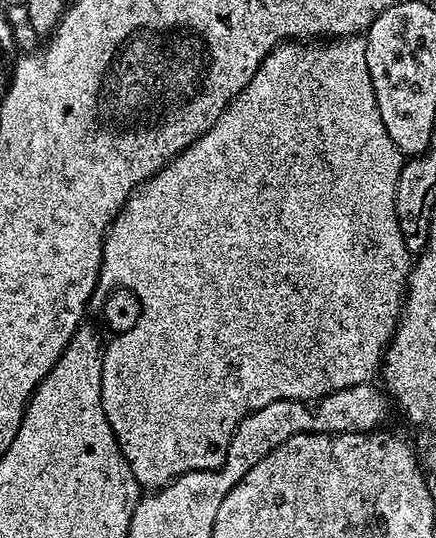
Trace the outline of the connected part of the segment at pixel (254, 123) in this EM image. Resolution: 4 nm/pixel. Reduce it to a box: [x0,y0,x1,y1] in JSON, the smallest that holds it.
[97,35,411,490]

